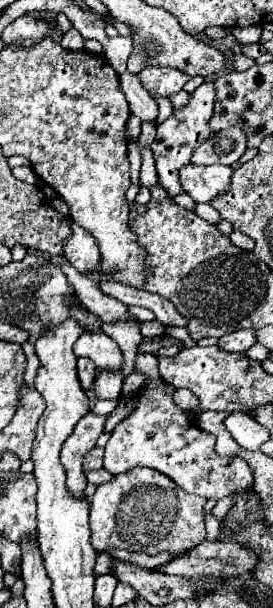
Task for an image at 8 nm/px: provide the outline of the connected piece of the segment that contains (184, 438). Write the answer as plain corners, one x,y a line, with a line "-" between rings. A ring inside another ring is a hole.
138,354
136,372
144,372
148,384
140,390
134,412
114,428
104,448
104,468
110,474
122,474
134,466
148,466
166,474
184,492
216,500
252,488
254,474
250,466
242,458
218,456
214,436
202,432
194,420
172,402
174,386
160,378
156,356

